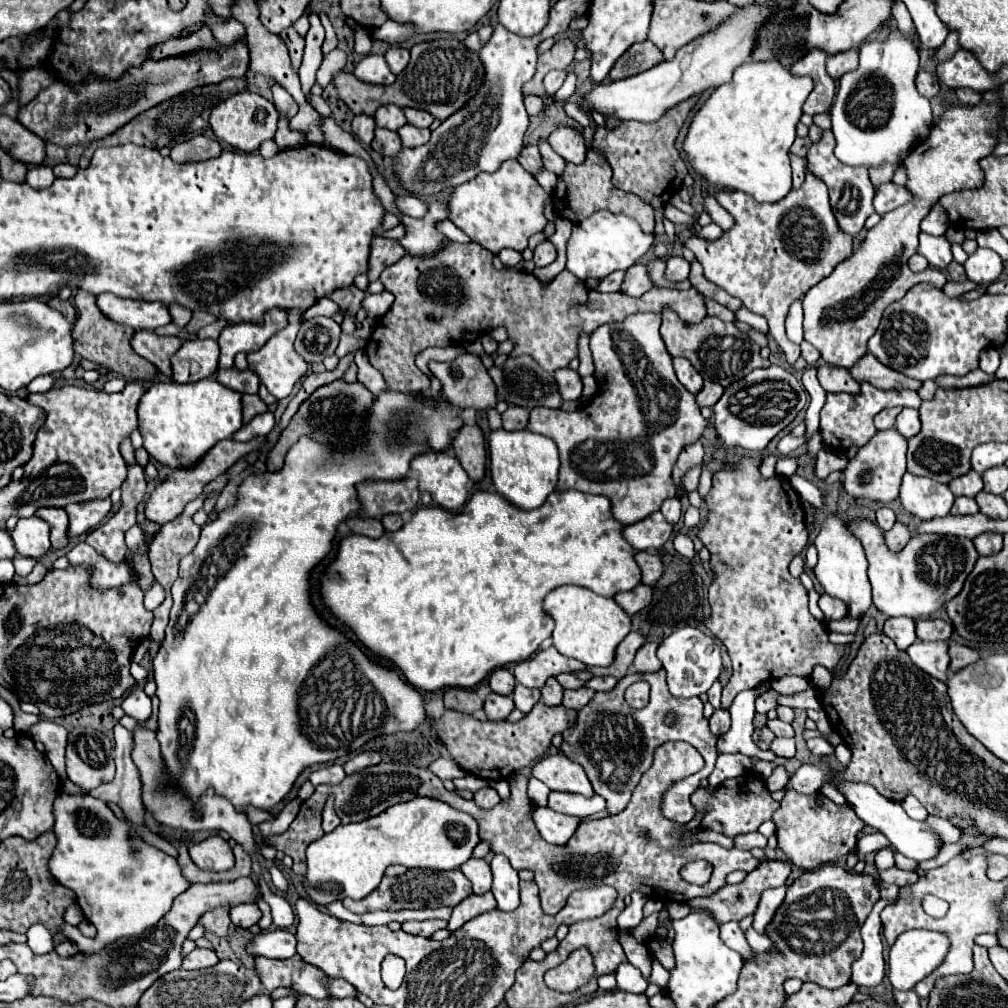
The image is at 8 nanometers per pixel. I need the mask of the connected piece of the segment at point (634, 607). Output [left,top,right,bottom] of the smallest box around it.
[614,585,652,615]

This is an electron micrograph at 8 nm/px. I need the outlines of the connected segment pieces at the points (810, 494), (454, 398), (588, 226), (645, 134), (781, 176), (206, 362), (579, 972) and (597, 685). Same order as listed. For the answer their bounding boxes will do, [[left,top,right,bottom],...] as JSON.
[[790,475,872,617],[428,353,496,409],[566,211,656,279],[592,97,700,209],[684,59,812,203],[172,339,218,383],[544,951,594,991],[586,675,618,691]]

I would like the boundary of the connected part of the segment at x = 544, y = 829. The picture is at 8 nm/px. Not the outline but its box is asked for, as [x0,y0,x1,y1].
[532,807,580,845]

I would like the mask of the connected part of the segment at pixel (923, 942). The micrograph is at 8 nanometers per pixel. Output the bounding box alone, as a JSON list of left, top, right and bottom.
[888,931,948,991]

